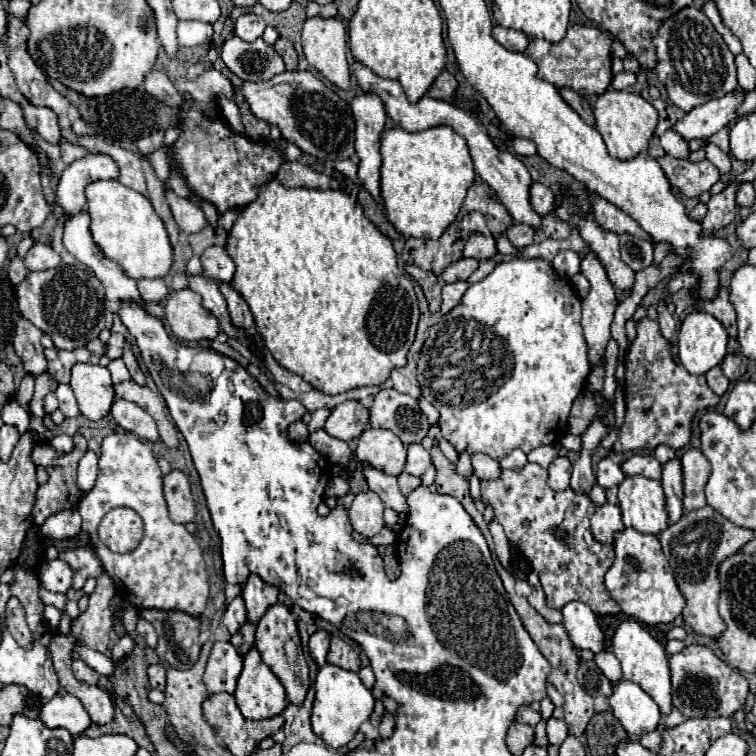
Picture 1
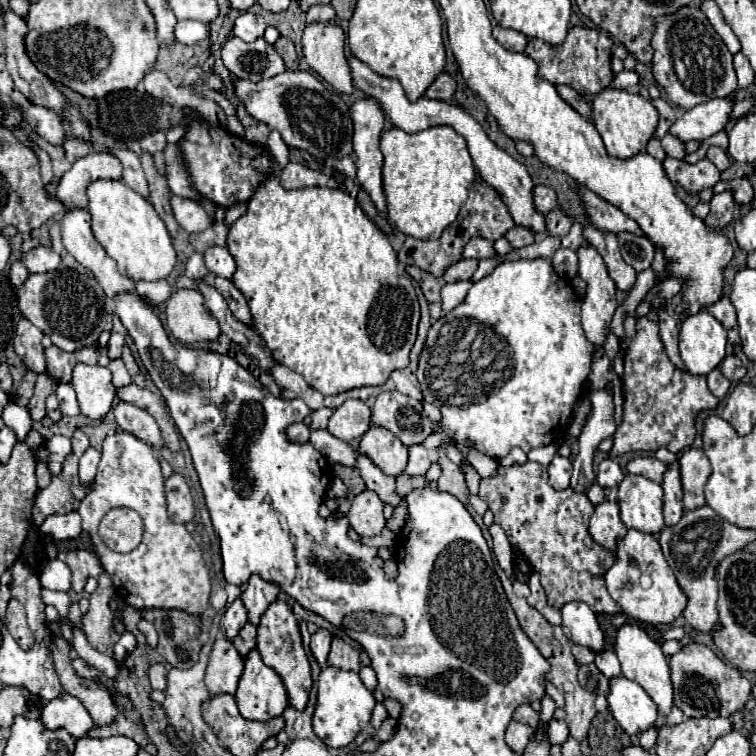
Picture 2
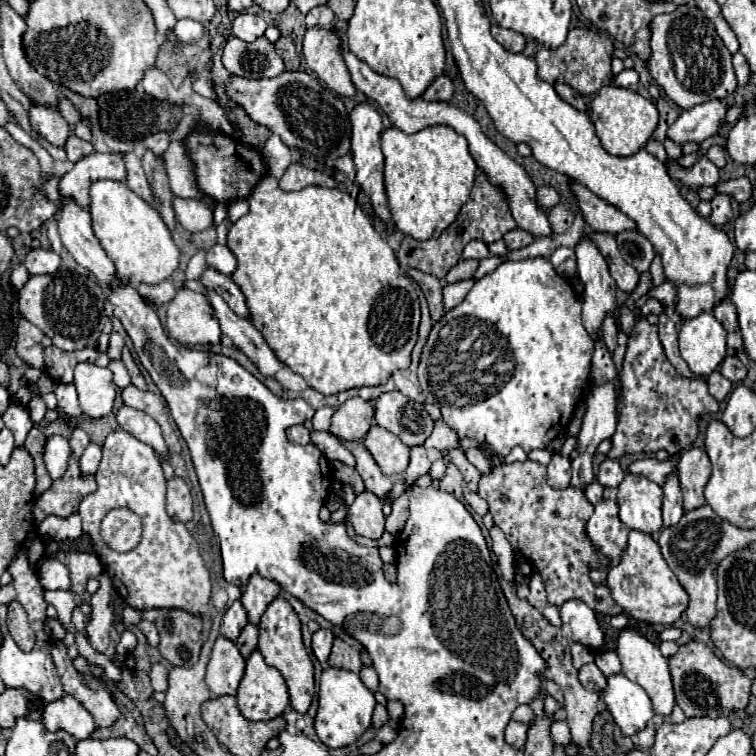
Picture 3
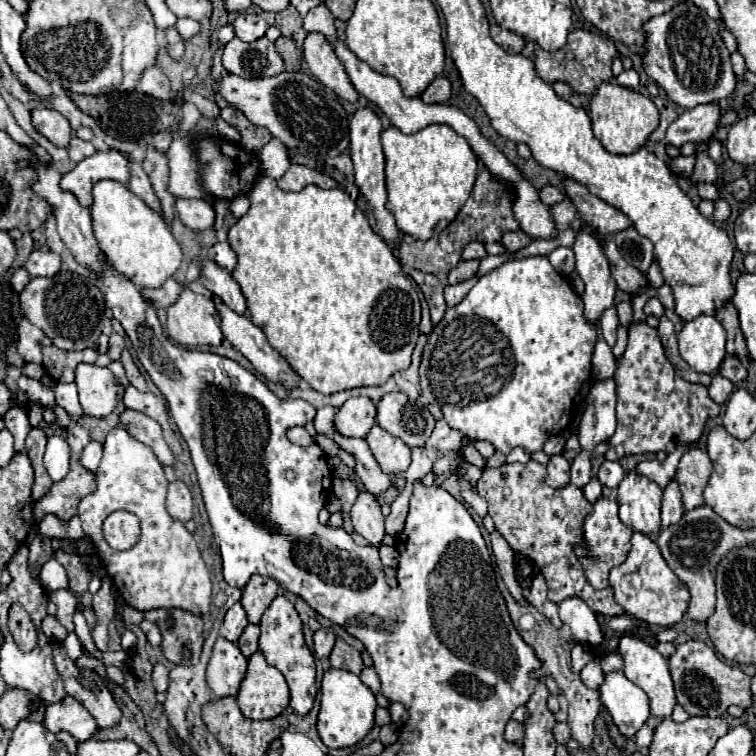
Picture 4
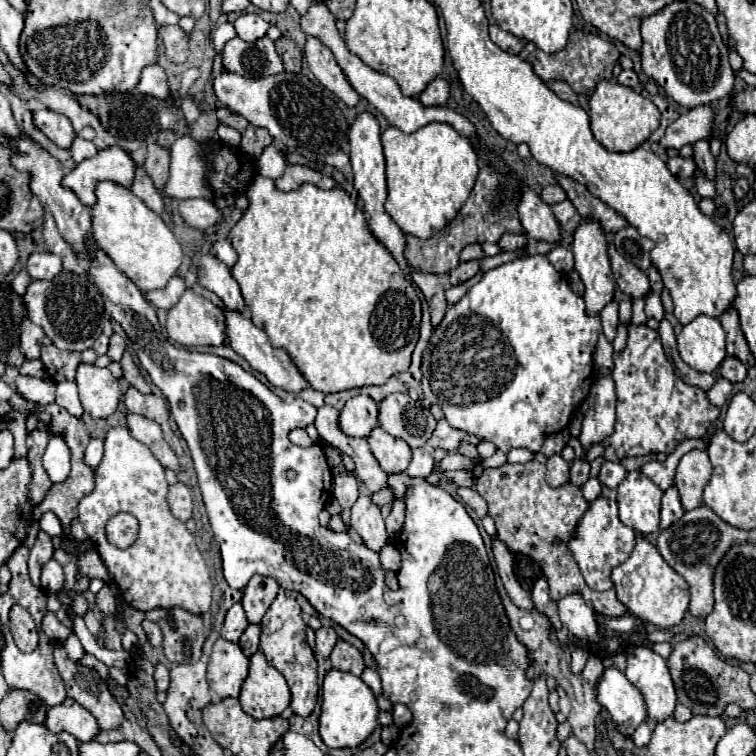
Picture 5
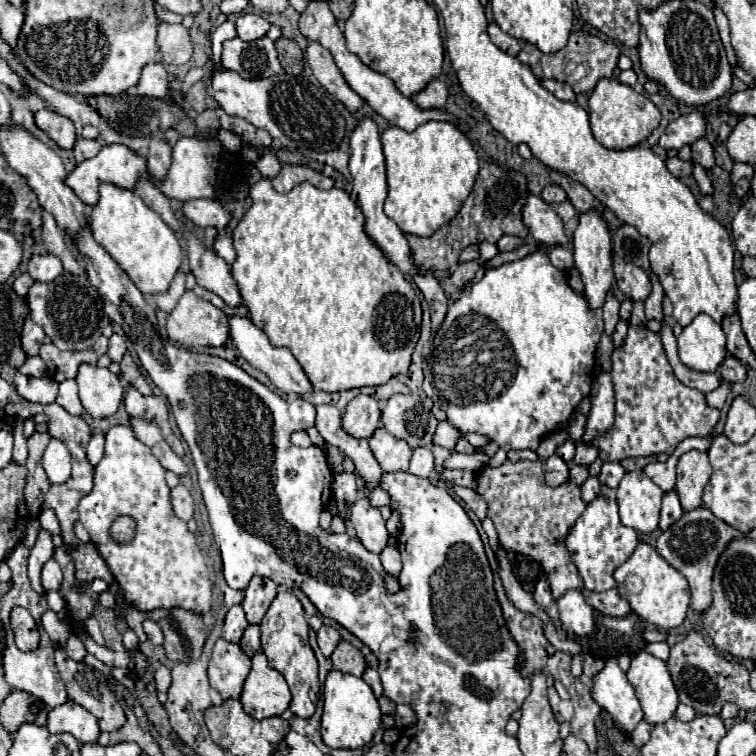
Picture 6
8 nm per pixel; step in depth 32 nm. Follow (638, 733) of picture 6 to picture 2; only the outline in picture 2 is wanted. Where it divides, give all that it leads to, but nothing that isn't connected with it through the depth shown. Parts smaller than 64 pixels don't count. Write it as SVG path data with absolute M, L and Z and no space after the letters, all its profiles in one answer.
M646 730L638 736L638 744L644 748L644 750L654 750L656 748L656 740L658 740L658 730Z

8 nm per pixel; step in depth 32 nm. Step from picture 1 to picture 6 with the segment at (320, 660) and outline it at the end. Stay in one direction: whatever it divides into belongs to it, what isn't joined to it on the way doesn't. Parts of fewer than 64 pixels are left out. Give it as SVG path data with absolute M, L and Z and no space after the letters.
M322 626L322 628L316 632L316 636L318 636L318 648L320 648L320 652L322 652L326 658L330 658L330 654L332 654L334 648L336 648L336 644L342 640L340 634L338 634L338 630L332 628L332 626Z

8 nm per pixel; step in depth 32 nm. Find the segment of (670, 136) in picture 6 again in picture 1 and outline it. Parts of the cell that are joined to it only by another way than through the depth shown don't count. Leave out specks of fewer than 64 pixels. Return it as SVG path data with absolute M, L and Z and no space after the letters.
M738 86L734 92L710 100L692 112L688 112L680 122L674 124L672 130L676 130L682 138L692 140L692 138L710 138L716 134L720 128L728 126L738 118L736 110L744 102L744 90Z

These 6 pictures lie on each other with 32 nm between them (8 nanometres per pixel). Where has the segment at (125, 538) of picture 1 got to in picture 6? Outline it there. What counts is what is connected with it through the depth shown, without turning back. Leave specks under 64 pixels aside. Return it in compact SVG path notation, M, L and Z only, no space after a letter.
M118 516L110 526L110 536L118 544L128 544L134 538L134 532L136 532L136 522L130 516Z

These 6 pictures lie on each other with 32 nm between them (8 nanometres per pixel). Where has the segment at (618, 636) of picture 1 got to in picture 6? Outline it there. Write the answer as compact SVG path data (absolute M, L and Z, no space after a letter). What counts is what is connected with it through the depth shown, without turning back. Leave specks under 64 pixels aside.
M638 650L630 660L626 676L638 692L644 720L648 724L664 724L674 716L678 694L664 660L648 654L646 650Z

